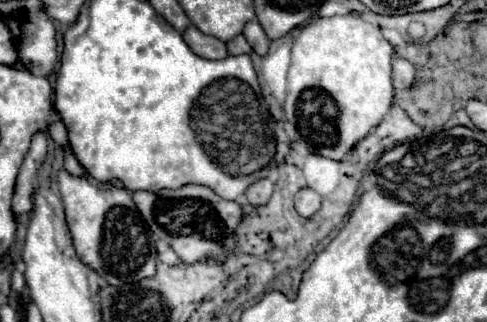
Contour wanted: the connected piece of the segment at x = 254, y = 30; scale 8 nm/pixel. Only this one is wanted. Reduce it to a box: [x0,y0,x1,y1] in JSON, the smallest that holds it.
[243,20,271,56]

